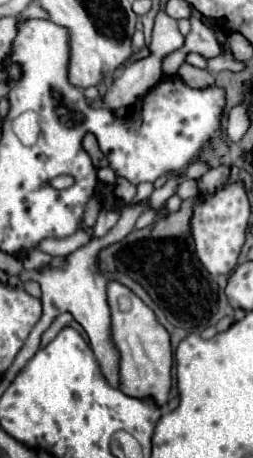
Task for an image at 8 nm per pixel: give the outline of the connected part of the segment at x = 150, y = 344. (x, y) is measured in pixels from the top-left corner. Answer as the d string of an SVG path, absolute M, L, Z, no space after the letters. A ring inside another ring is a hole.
M109 281L107 297L109 297L109 307L111 307L111 337L121 353L121 361L119 361L121 391L129 397L135 397L135 399L153 399L157 407L167 405L169 391L171 391L171 365L173 365L167 329L157 321L155 313L137 295L133 295L125 285L121 285L117 281Z

